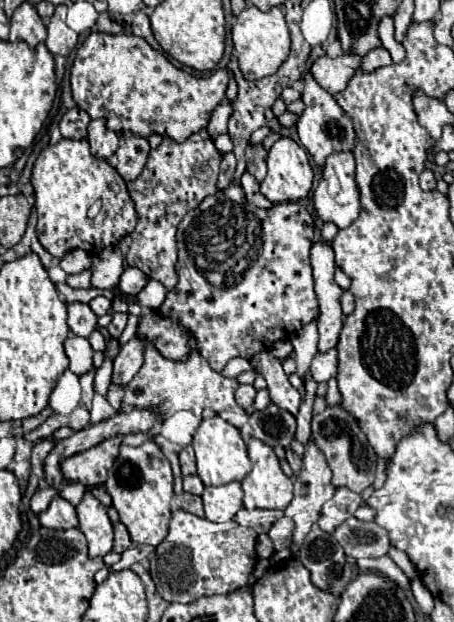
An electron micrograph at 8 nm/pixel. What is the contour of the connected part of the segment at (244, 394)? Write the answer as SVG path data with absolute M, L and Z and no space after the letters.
M239 384L237 392L235 392L235 400L241 408L249 408L255 400L255 394L257 394L257 390L251 384Z

